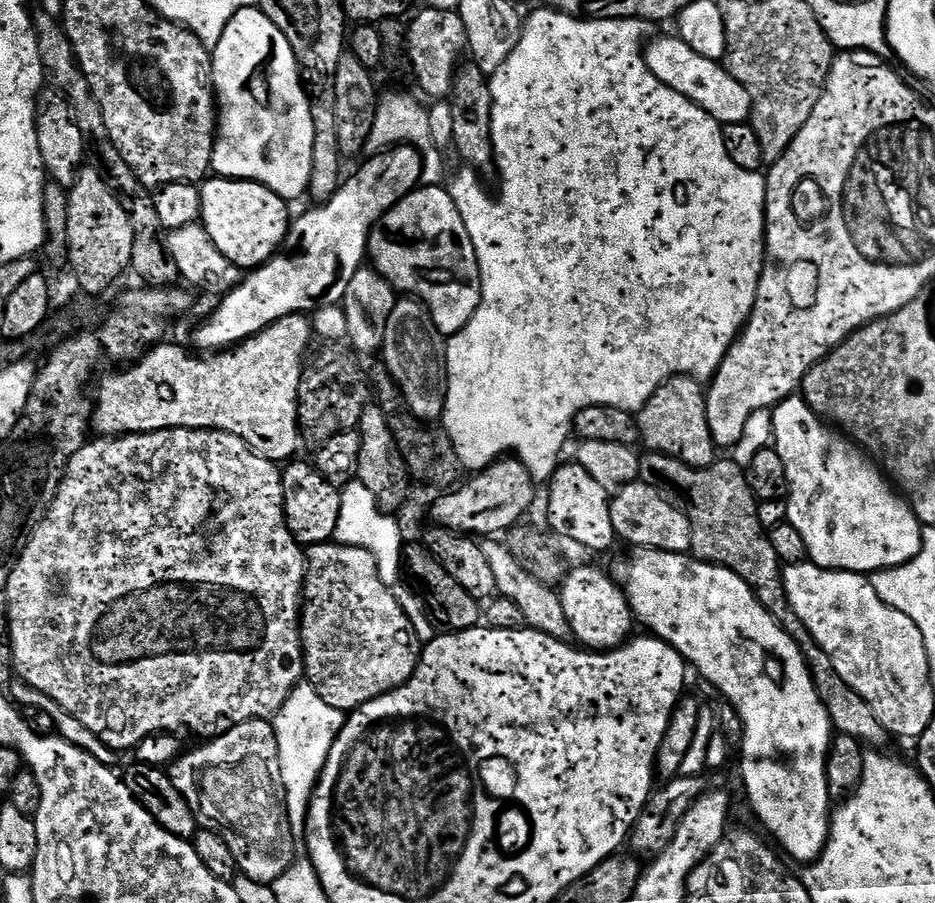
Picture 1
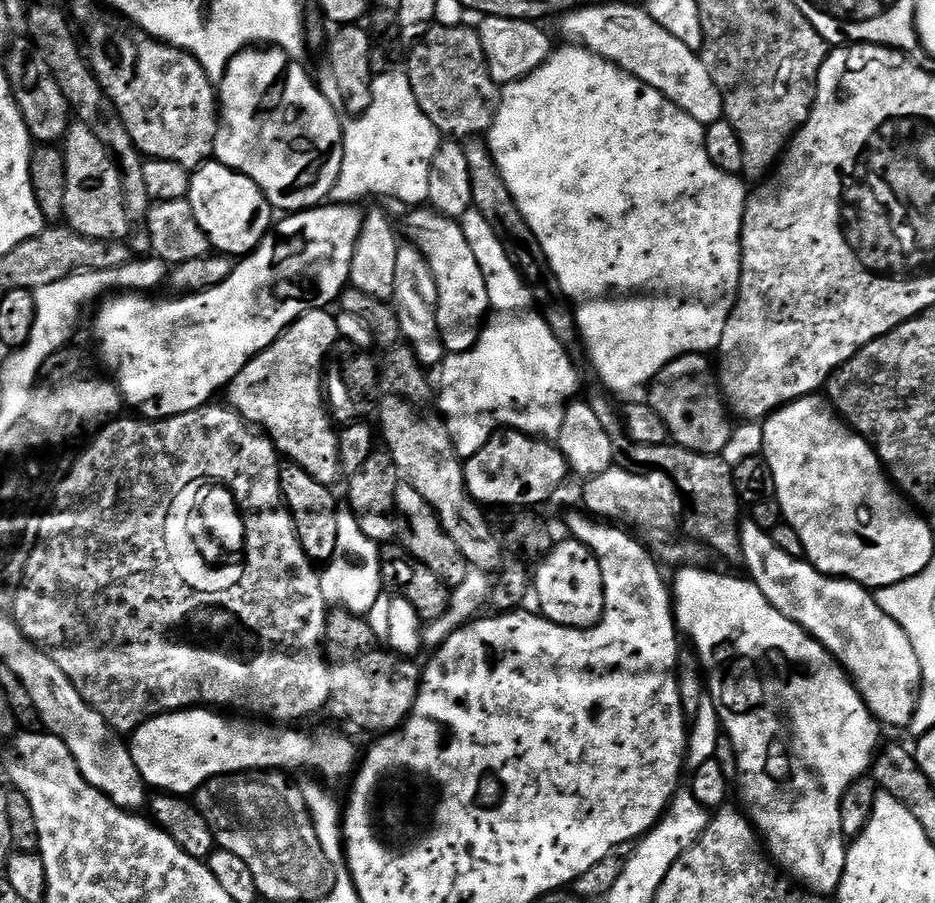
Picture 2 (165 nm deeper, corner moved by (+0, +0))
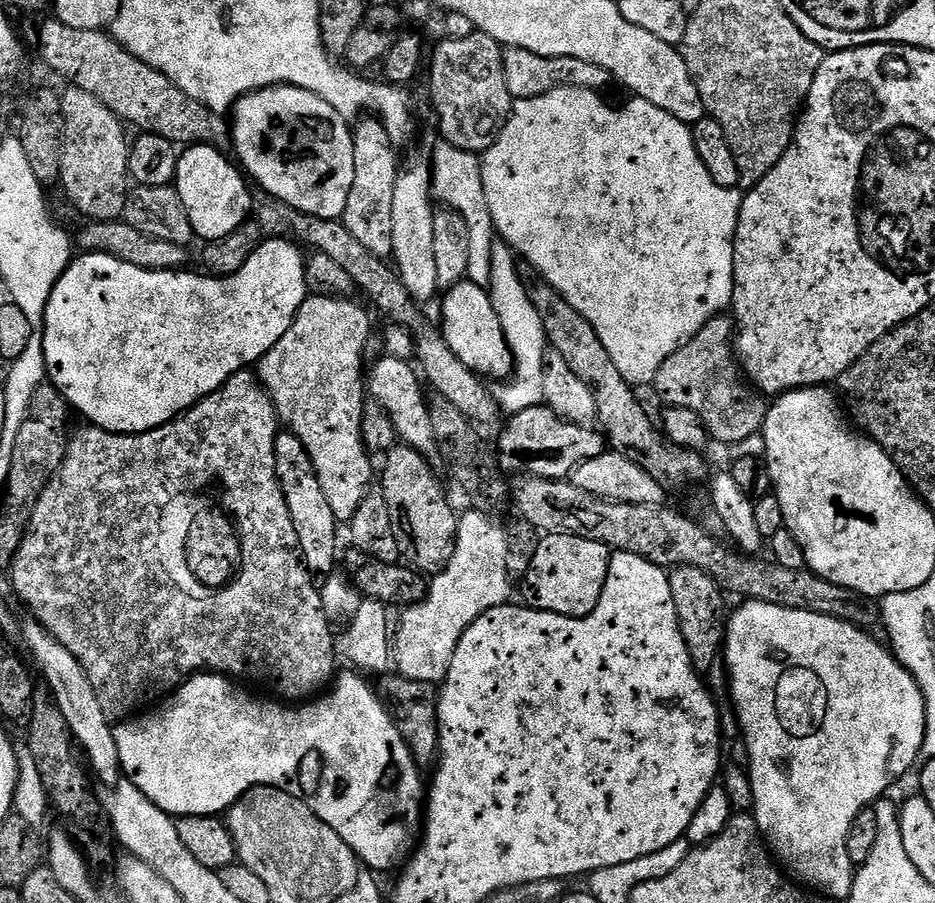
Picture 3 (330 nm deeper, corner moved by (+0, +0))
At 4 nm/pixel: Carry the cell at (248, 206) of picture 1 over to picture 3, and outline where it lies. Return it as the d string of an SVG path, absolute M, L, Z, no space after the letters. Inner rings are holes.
M194 144L185 147L176 161L176 193L178 198L182 198L182 206L186 206L193 233L199 239L201 236L201 241L204 242L234 234L234 230L249 223L251 217L248 216L252 212L249 181L245 173L231 159L228 161L224 156L227 155L219 148L211 148L209 144Z

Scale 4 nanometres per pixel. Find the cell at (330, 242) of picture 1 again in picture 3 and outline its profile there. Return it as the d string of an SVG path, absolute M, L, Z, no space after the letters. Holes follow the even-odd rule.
M265 239L258 246L258 250L254 250L254 254L250 254L250 258L246 258L246 266L242 266L242 270L238 270L233 276L214 276L211 274L203 274L199 276L196 272L188 272L189 270L173 270L171 272L155 272L154 270L142 270L138 266L130 266L130 262L122 262L118 258L114 258L109 252L89 252L80 254L73 259L66 271L62 274L62 278L58 278L58 282L54 286L54 290L50 294L50 298L46 302L46 314L44 315L44 367L46 369L47 379L64 395L64 401L68 403L69 409L81 412L85 416L89 425L101 428L107 432L117 432L118 434L138 434L139 432L149 432L158 426L168 424L175 420L178 416L183 416L185 412L190 411L194 405L202 398L206 398L210 394L217 392L221 386L234 374L251 369L253 366L259 365L260 360L267 352L269 352L276 343L282 338L282 334L286 334L286 330L290 330L290 326L294 322L294 318L298 314L300 307L304 305L304 301L308 299L310 293L308 291L308 264L306 263L306 252L299 243L288 240L271 240Z

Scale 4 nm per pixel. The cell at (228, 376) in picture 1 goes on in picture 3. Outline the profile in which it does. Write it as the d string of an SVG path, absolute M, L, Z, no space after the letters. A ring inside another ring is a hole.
M309 295L290 330L258 365L260 382L270 394L279 423L306 446L337 522L351 522L362 506L362 498L373 487L374 460L363 442L364 348L373 332L367 310L354 301Z

